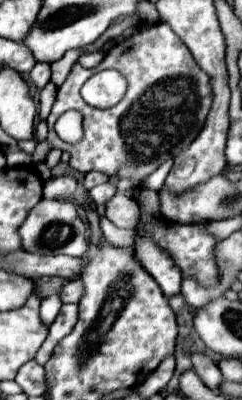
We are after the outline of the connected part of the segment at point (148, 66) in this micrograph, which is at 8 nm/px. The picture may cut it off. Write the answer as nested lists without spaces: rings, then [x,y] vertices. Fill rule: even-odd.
[[[164,22],[142,26],[132,36],[114,44],[96,68],[86,70],[80,64],[72,66],[66,82],[58,88],[56,102],[48,116],[48,138],[38,142],[34,160],[36,164],[44,162],[48,150],[56,146],[70,152],[70,166],[74,170],[100,170],[108,176],[118,174],[120,178],[130,178],[140,184],[164,160],[178,156],[194,142],[206,124],[204,120],[210,112],[212,100],[214,94],[210,90],[210,76],[196,64],[178,34],[174,34],[174,30],[170,30]],[[106,68],[114,68],[126,76],[128,90],[116,106],[98,110],[82,100],[80,88],[90,76]],[[66,110],[78,110],[84,118],[84,136],[76,144],[60,140],[54,130],[54,122]]]

